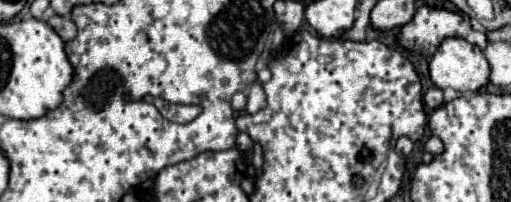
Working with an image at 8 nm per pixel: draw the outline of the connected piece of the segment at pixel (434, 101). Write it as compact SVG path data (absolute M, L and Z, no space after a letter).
M431 87L431 89L427 89L427 93L425 93L423 101L425 101L425 105L427 105L427 107L437 109L437 107L443 103L443 91L441 91L441 89L437 89L437 87Z

